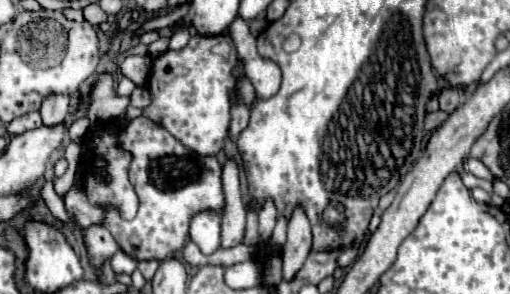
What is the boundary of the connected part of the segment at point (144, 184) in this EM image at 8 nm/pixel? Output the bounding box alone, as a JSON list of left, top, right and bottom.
[104,117,224,261]

